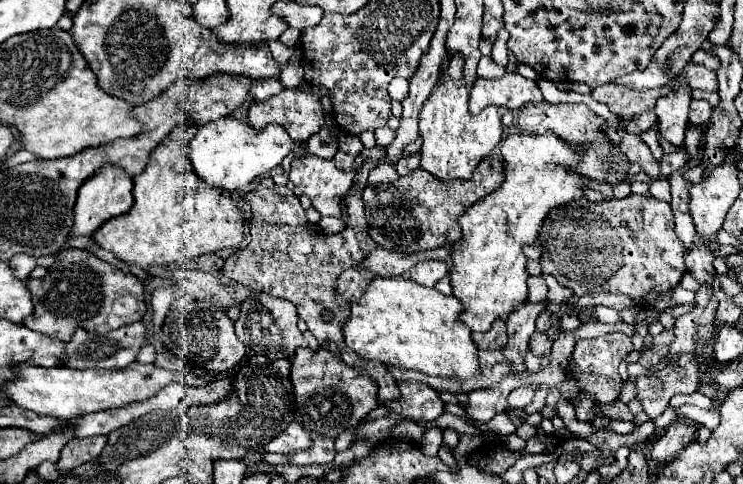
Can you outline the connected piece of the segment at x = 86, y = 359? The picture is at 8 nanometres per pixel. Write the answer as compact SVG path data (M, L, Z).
M143 321L119 327L115 331L105 333L105 335L79 331L67 343L69 367L73 367L73 369L89 369L89 367L97 367L97 369L123 369L123 367L131 365L137 359L137 353L143 347L145 341L147 341L147 327L145 327Z

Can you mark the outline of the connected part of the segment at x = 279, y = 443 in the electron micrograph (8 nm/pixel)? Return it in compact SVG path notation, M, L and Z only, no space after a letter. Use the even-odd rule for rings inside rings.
M293 421L277 439L273 439L269 445L265 445L265 451L293 455L295 451L307 451L311 447L313 447L313 443L311 443L309 433L303 429L301 423Z

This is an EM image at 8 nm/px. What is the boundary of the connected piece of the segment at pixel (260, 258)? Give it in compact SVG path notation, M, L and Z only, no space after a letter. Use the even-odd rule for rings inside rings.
M257 187L249 191L245 199L251 203L253 211L251 219L247 221L251 241L225 261L223 275L253 291L267 291L273 297L291 301L319 343L325 343L325 339L335 341L341 361L349 367L359 367L359 357L345 345L343 337L343 325L347 323L351 311L349 301L337 293L335 283L345 269L361 263L379 247L367 233L361 191L351 189L345 197L347 227L335 235L325 235L307 227L305 209L289 187Z

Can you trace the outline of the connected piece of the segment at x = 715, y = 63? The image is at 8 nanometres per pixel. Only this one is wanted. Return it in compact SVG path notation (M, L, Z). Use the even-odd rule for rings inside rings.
M699 49L699 51L693 55L691 61L697 63L697 65L703 65L703 67L707 67L707 69L713 69L713 71L717 71L717 67L721 65L721 61L719 61L713 53L703 51L703 49Z

